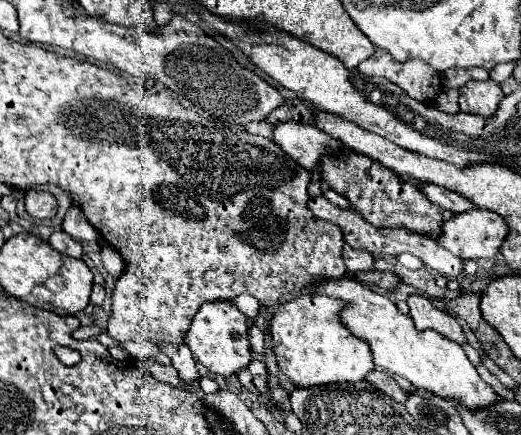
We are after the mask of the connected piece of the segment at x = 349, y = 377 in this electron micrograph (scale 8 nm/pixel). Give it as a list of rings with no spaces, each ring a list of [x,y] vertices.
[[[301,294],[281,304],[273,314],[271,348],[277,356],[279,368],[293,380],[295,386],[309,388],[335,382],[359,382],[375,368],[367,342],[351,334],[343,322],[339,322],[343,304],[343,300],[325,294]]]

